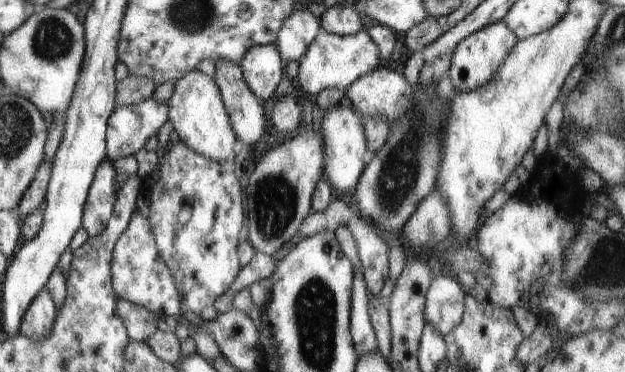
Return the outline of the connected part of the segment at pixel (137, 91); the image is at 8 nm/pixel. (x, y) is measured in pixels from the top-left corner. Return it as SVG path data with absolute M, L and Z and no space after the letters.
M128 73L123 79L116 82L114 109L151 98L155 88L156 85L152 79Z

